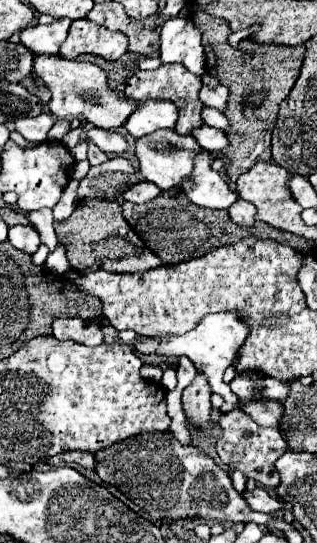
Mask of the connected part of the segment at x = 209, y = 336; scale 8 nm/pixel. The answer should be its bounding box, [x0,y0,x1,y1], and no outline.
[136,311,250,405]

